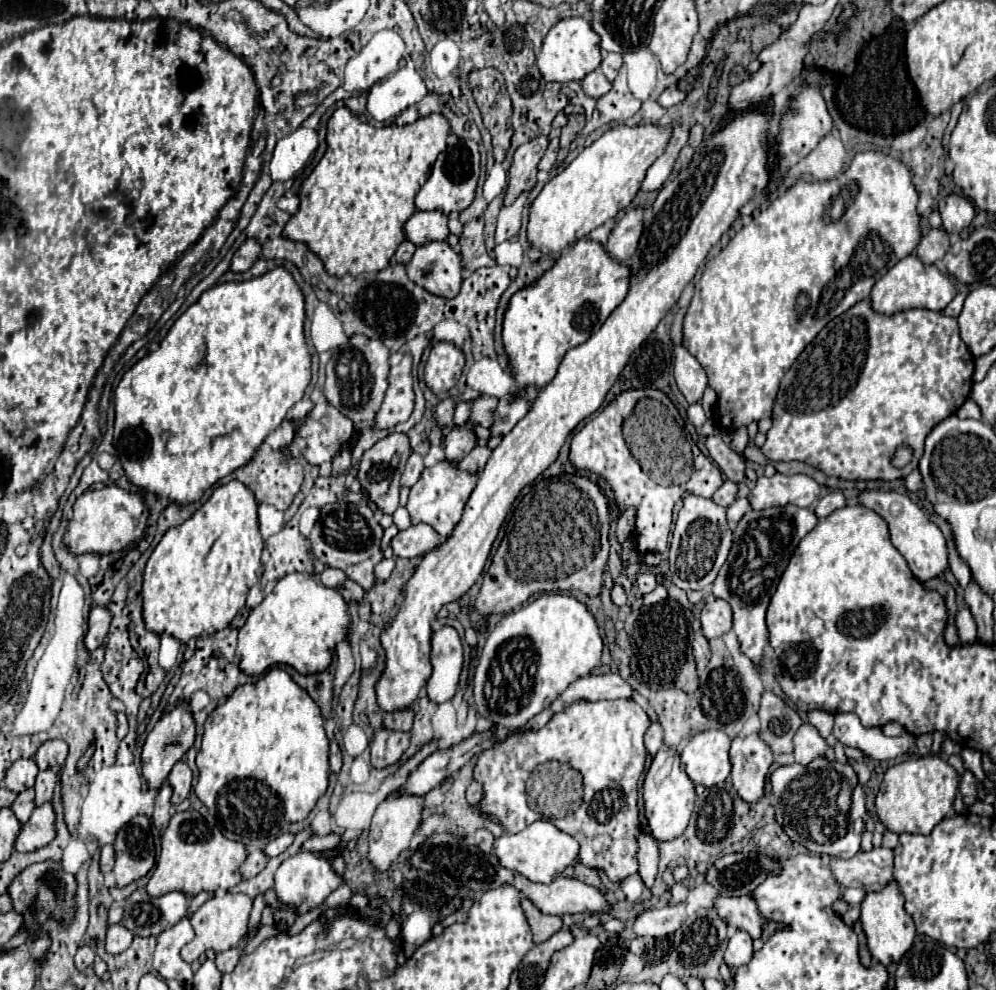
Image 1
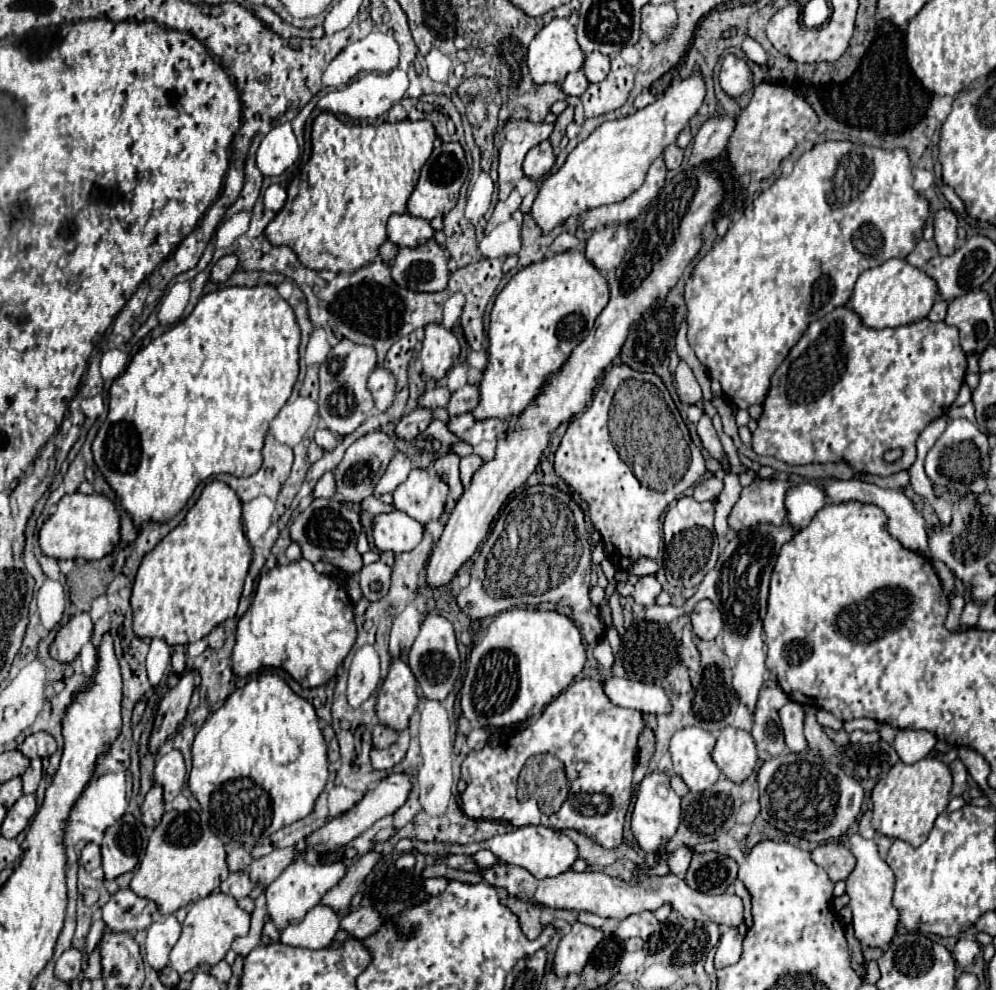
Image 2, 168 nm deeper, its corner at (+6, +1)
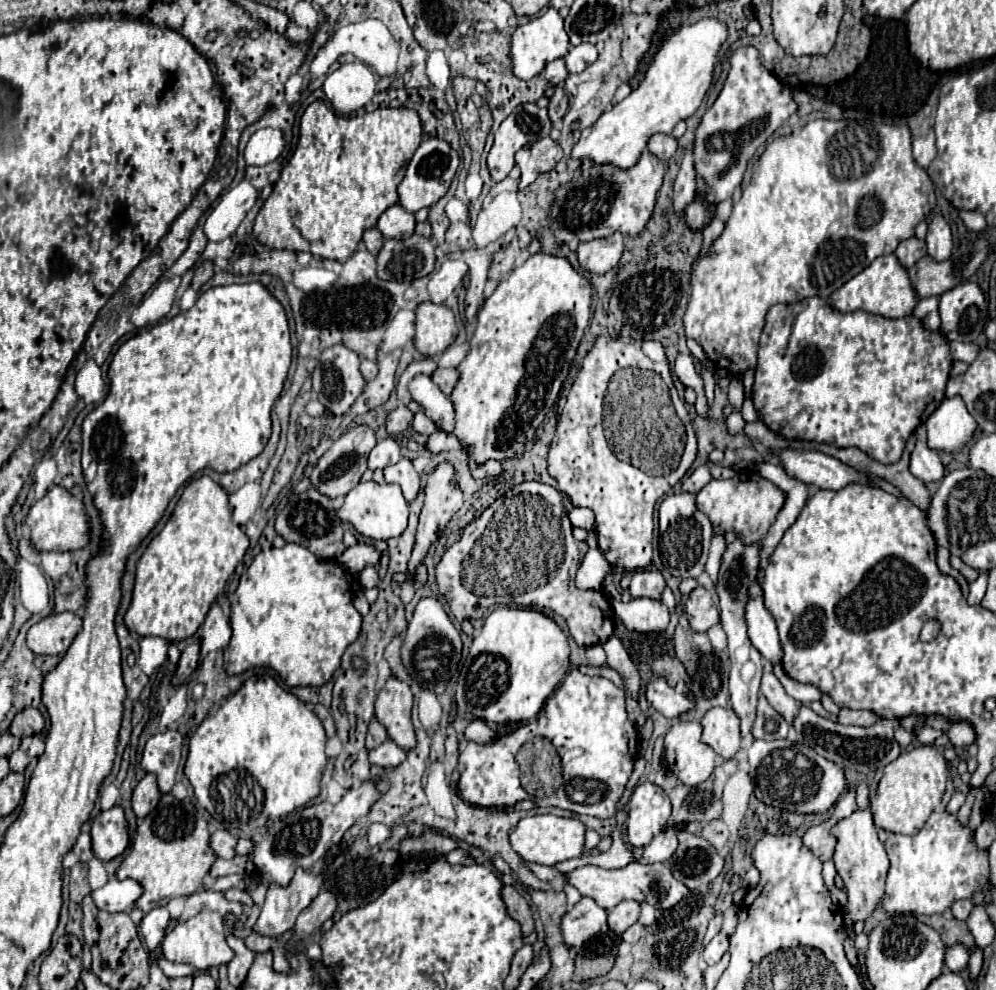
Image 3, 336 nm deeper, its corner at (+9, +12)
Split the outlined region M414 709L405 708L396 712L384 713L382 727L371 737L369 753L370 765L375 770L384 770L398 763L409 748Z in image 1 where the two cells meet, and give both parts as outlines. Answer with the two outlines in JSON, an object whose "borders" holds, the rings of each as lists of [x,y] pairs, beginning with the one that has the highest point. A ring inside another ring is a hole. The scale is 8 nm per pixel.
{"borders":[[[[405,708],[396,712],[384,713],[382,728],[399,732],[411,731],[414,721],[414,709]]],[[[378,728],[371,737],[369,753],[370,765],[375,770],[384,770],[398,763],[405,750],[409,748],[410,734]]]]}

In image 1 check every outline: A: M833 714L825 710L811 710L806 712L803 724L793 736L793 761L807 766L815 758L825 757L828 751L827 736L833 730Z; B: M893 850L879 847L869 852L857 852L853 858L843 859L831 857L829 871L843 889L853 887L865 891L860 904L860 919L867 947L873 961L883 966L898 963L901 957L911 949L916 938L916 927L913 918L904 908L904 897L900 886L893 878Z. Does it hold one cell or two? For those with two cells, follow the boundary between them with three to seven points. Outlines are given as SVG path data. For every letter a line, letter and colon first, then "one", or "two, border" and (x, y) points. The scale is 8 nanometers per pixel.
A: two, border (803, 719), (810, 723), (824, 739)
B: two, border (893, 878), (881, 889), (865, 893)

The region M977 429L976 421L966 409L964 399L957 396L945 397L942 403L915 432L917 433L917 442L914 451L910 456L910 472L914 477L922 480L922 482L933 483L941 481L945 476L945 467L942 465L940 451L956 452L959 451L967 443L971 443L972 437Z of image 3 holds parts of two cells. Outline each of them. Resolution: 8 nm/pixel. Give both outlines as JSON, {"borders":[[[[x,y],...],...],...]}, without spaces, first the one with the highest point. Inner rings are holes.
{"borders":[[[[959,395],[945,397],[924,425],[928,447],[939,452],[959,451],[967,443],[971,443],[977,429],[976,421]]],[[[920,425],[915,432],[918,440],[915,443],[914,451],[911,452],[910,472],[926,484],[941,481],[946,471],[942,465],[939,450],[928,447],[925,425]]]]}

